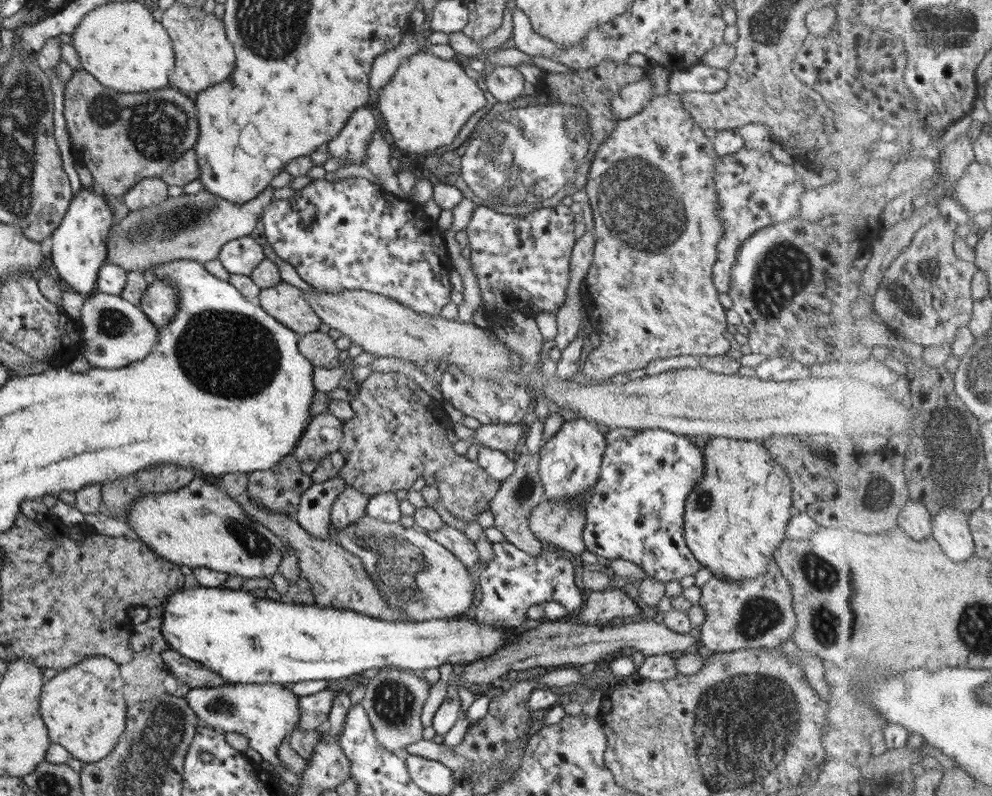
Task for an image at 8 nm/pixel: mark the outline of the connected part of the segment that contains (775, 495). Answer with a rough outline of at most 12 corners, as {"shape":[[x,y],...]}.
{"shape":[[711,437],[683,541],[712,576],[763,575],[790,480],[754,440]]}

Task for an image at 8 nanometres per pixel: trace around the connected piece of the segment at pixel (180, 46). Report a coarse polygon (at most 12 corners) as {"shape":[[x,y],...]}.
{"shape":[[174,2],[160,23],[171,86],[199,92],[225,80],[235,56],[222,20]]}

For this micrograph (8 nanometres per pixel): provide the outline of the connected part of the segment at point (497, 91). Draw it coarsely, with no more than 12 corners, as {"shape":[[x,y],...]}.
{"shape":[[497,64],[485,78],[487,92],[511,104],[522,95],[515,64]]}

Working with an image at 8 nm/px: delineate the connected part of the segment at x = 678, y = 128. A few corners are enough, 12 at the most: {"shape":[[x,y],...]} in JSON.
{"shape":[[679,93],[584,191],[581,380],[725,355],[711,140]]}

